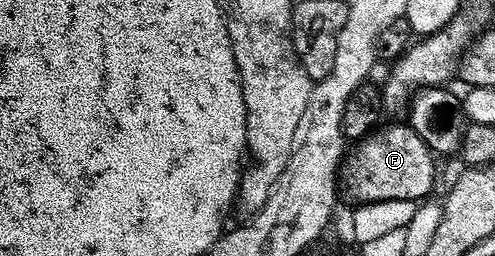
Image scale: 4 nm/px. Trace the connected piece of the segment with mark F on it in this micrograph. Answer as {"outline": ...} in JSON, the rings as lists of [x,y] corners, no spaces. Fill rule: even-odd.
{"outline":[[[408,123],[387,124],[354,143],[348,149],[339,169],[339,180],[344,191],[346,188],[350,198],[358,200],[358,205],[371,206],[387,199],[421,202],[433,188],[433,179],[437,176],[437,168],[433,165],[435,153],[429,149],[427,142],[423,142],[423,138],[419,138],[419,134],[415,134]]]}

